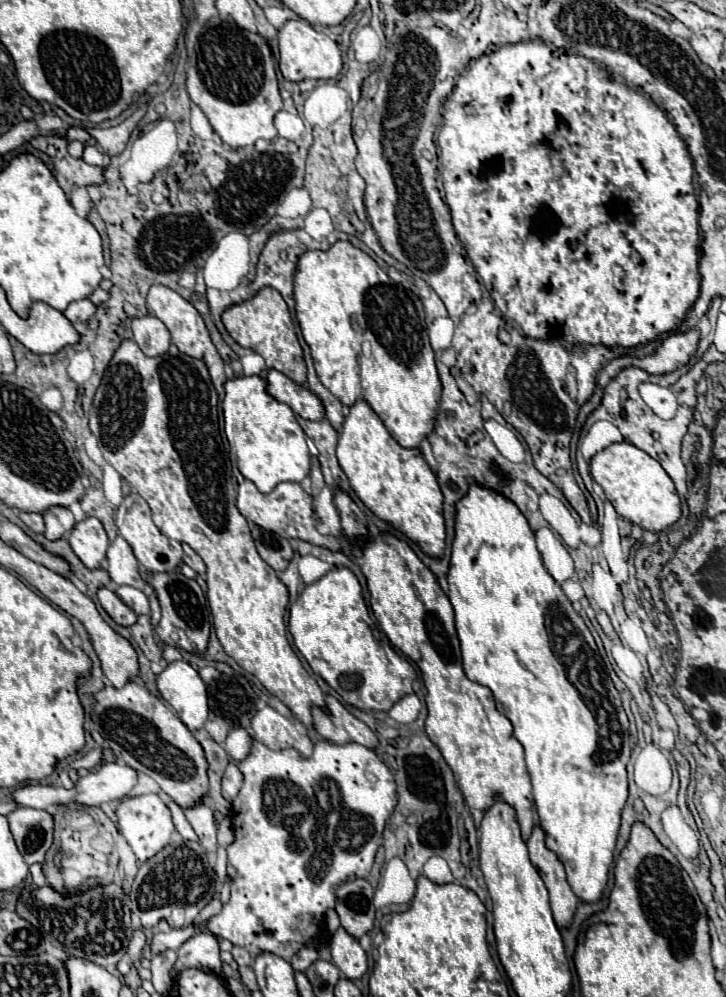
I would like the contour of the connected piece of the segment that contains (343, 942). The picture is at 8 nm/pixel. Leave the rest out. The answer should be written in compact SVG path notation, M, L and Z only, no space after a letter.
M342 927L330 937L330 949L332 949L334 965L344 973L346 979L354 981L366 973L368 961L366 961L364 949Z

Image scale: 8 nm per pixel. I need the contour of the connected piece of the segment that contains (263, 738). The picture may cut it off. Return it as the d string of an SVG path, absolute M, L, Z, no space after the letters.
M268 705L256 711L256 715L250 719L250 727L254 731L254 737L268 749L296 749L300 757L312 755L312 741L308 735L300 733L292 719L286 719Z

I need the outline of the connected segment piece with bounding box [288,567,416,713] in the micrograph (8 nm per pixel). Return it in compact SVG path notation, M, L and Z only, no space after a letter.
M336 567L328 571L322 579L318 579L312 585L306 585L306 589L300 593L298 601L290 607L290 619L288 619L288 631L294 639L294 645L304 655L308 665L316 675L320 675L346 703L354 705L360 711L390 711L396 701L400 701L404 695L412 693L412 683L416 679L414 667L400 657L382 637L382 633L376 629L370 611L366 607L360 581L356 575L346 567Z

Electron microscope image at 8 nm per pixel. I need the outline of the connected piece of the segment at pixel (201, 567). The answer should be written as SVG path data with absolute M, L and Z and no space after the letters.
M182 545L184 547L184 563L188 565L188 567L192 567L198 575L204 575L206 573L206 565L204 565L204 561L200 559L200 555L190 547L190 545Z

